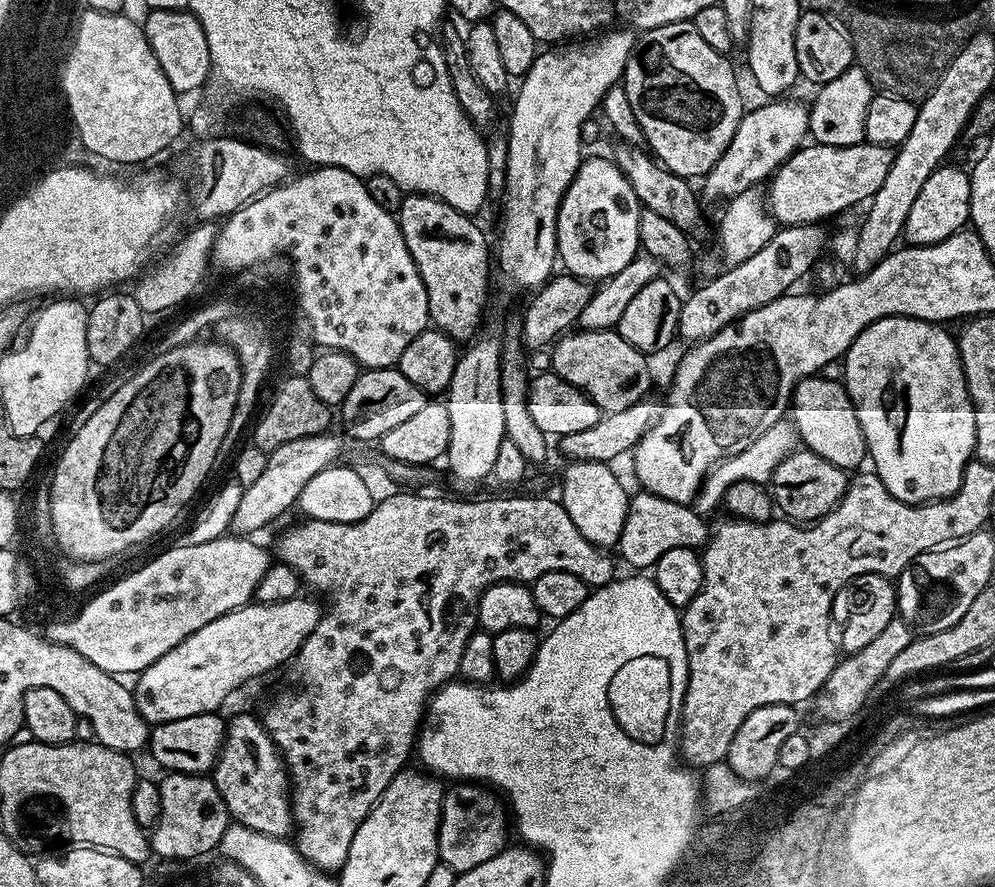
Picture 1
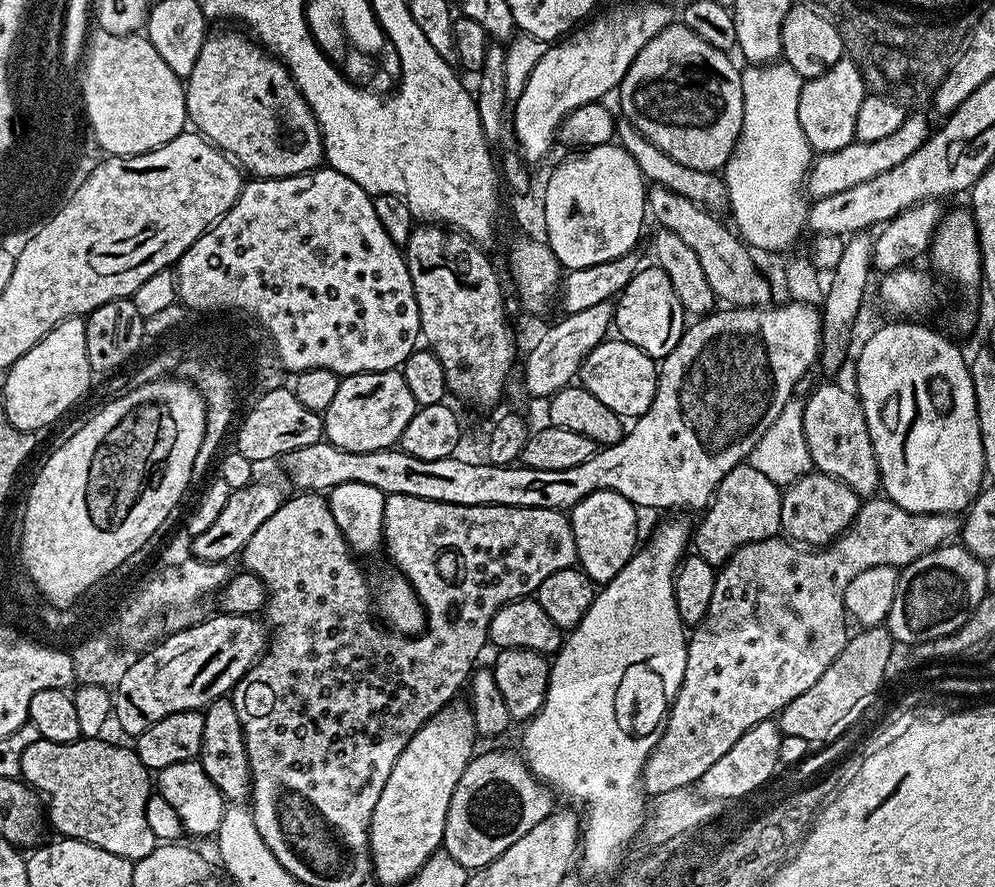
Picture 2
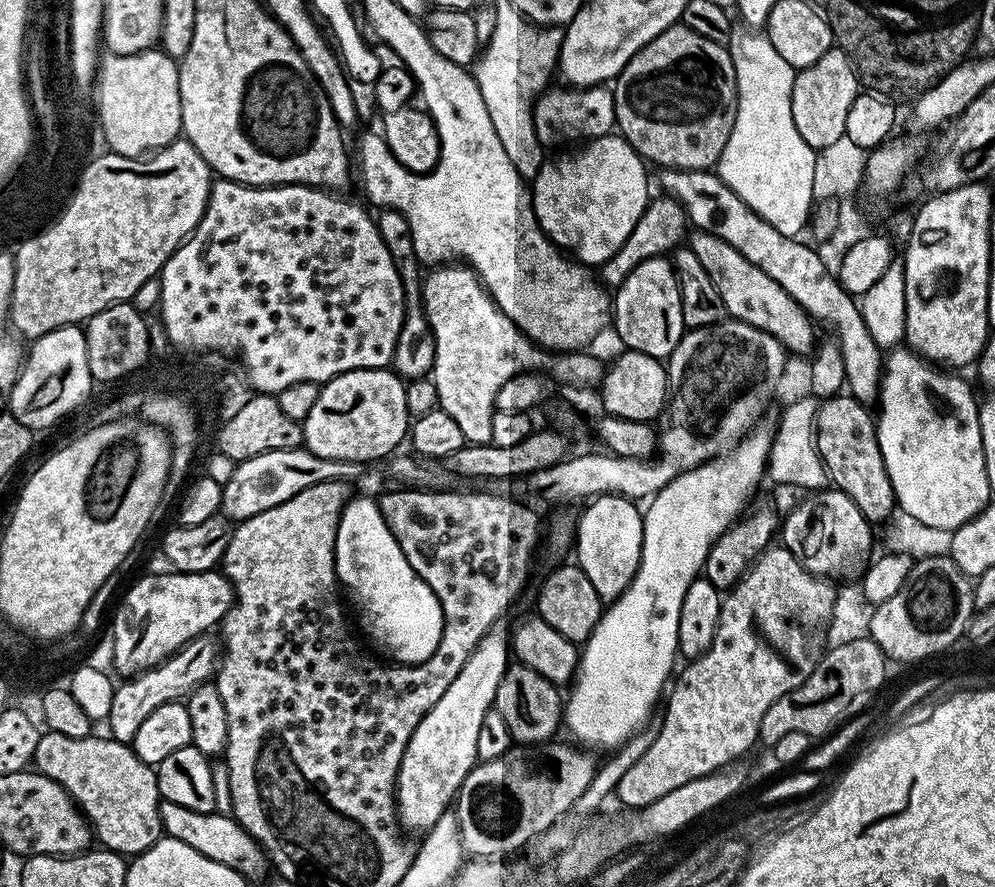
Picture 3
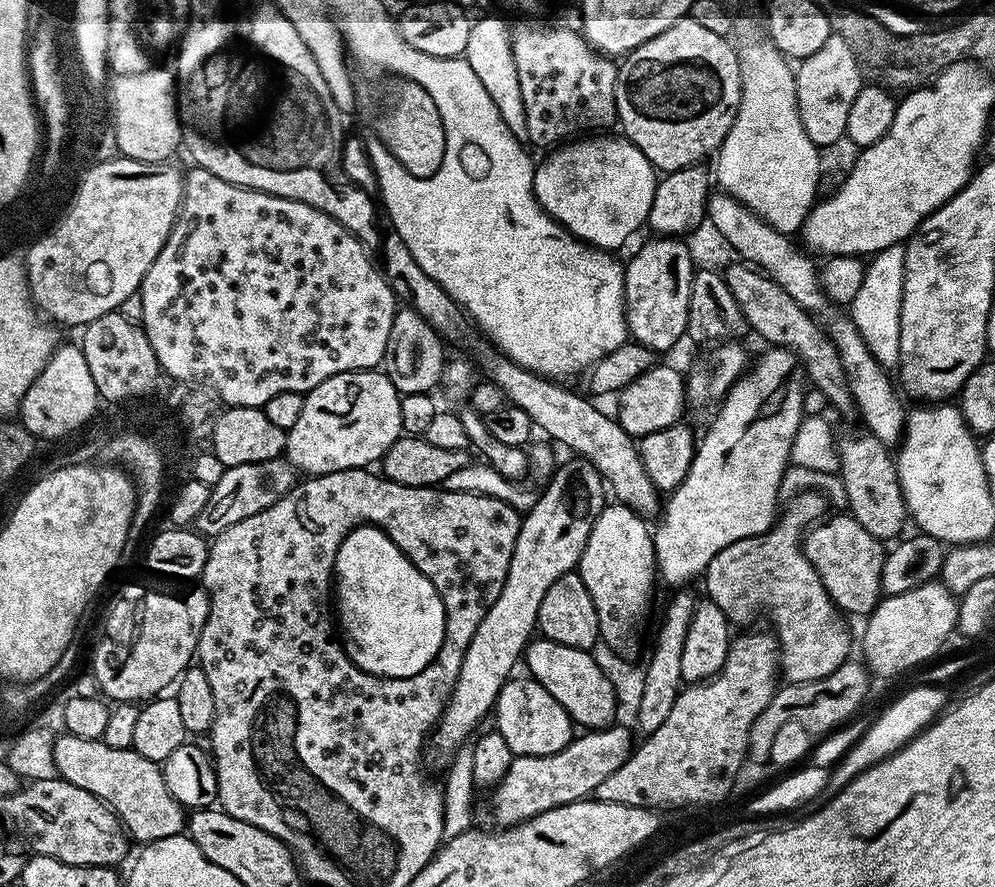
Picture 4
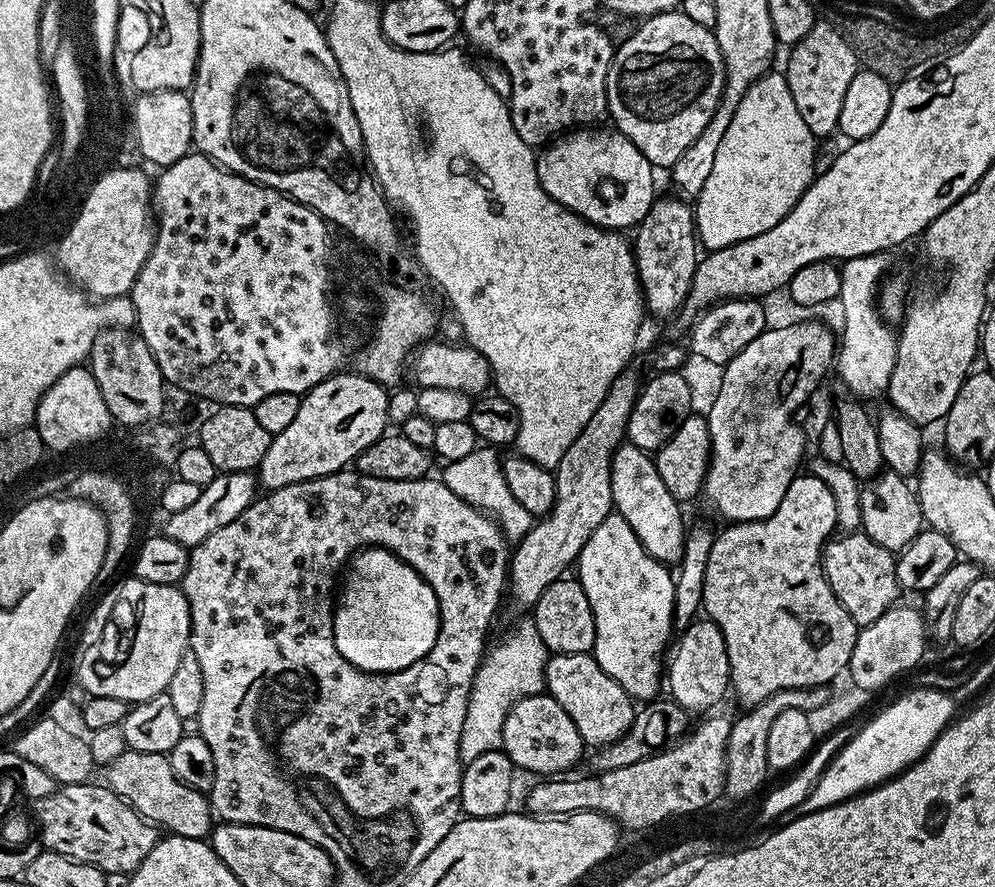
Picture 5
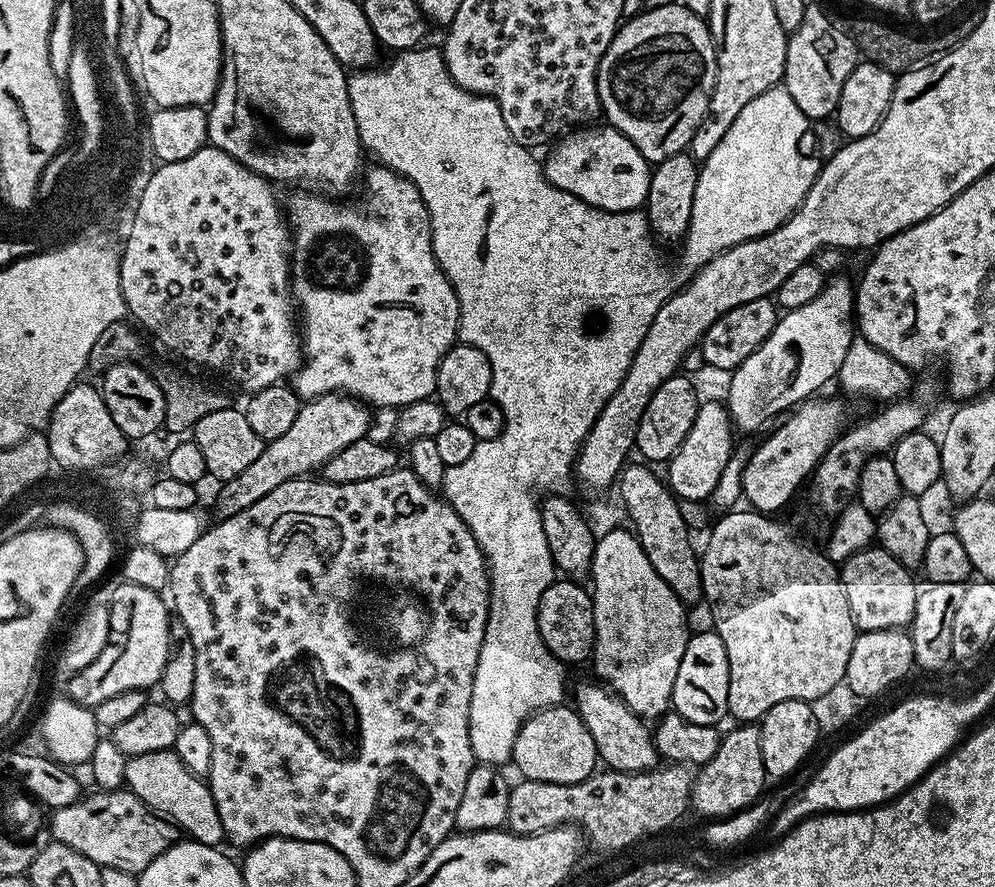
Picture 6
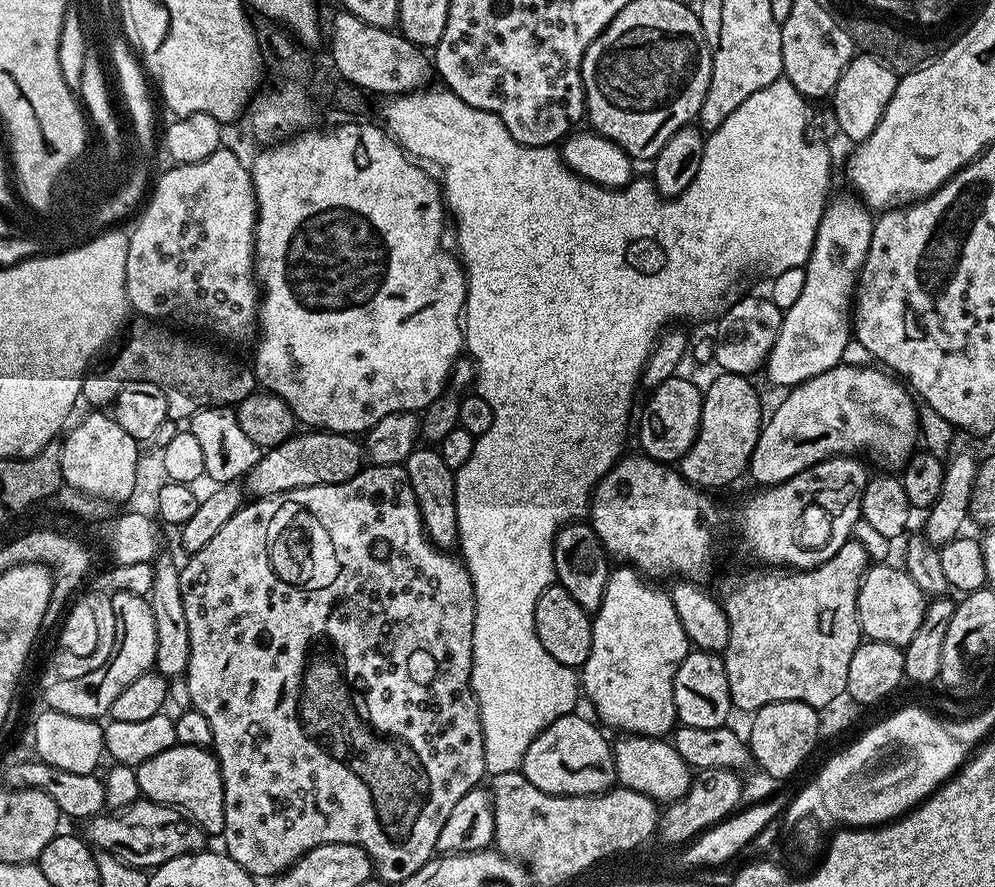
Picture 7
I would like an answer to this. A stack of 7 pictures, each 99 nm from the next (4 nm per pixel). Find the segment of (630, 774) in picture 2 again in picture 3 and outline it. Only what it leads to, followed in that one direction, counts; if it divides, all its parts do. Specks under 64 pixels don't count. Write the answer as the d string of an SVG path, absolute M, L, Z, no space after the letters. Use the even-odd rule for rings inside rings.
M757 423L755 428L751 428L723 456L716 456L697 468L678 474L647 501L648 509L645 507L642 512L644 537L638 570L624 593L601 611L600 620L594 626L590 638L584 641L579 653L574 679L570 684L572 693L569 696L567 693L562 704L563 727L568 727L569 734L573 736L569 737L577 745L587 746L592 750L615 750L643 729L640 727L650 712L652 700L659 696L660 691L661 694L665 691L677 667L678 622L682 598L686 598L686 590L690 590L698 575L703 573L710 546L714 546L716 539L740 519L749 507L748 499L755 494L760 479L765 479L774 428L771 423L764 423Z

